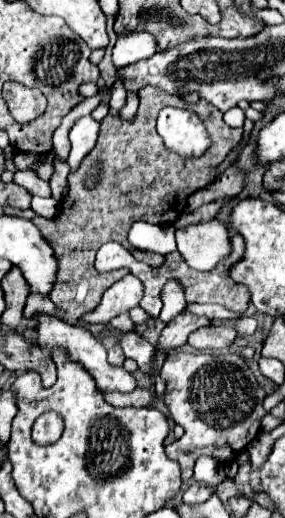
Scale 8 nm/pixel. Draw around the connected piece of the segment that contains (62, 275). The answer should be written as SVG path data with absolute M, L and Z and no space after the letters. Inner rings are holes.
M143 88L139 92L139 112L133 122L113 118L111 114L101 120L95 148L89 152L89 156L81 160L79 170L69 174L69 194L61 202L59 216L53 220L45 220L41 216L33 220L33 224L39 228L41 236L51 244L57 256L57 280L53 282L53 292L49 292L49 298L55 306L67 312L65 322L75 324L83 314L91 312L99 304L101 294L111 284L129 274L127 268L105 274L99 274L95 270L93 262L101 244L119 242L135 256L135 260L145 262L149 266L161 266L163 256L139 252L129 246L129 226L135 220L145 220L151 224L175 222L183 212L187 198L213 180L219 162L223 162L229 150L239 144L241 132L243 128L229 128L223 122L223 114L207 100L199 100L197 104L189 105L181 97L171 96L155 88ZM163 106L189 108L199 114L213 140L211 148L205 152L203 158L185 160L163 146L163 140L155 132L155 118ZM93 166L99 166L101 176L99 182L89 188L87 174Z

